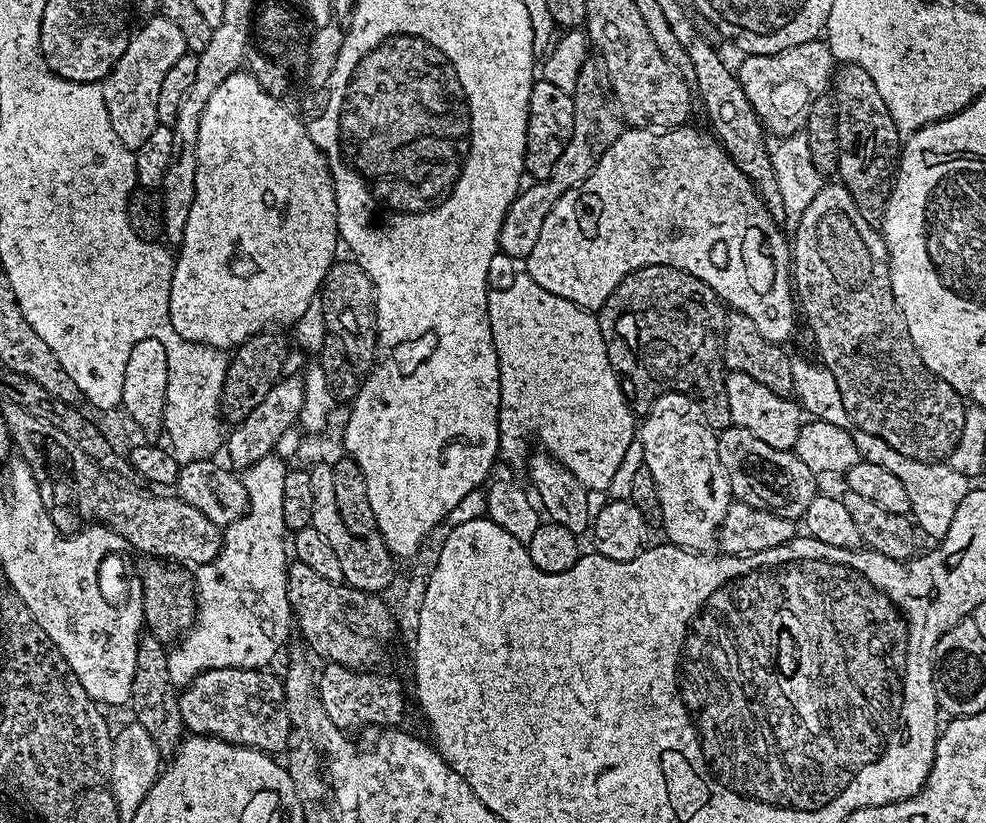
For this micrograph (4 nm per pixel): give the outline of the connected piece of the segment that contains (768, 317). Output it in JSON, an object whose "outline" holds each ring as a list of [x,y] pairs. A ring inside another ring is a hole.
{"outline":[[[685,126],[667,130],[653,130],[651,128],[624,130],[618,139],[604,151],[602,158],[594,166],[590,178],[586,178],[574,190],[562,194],[562,198],[558,198],[554,210],[550,210],[550,214],[546,214],[546,223],[542,225],[538,243],[534,245],[534,250],[530,250],[528,255],[526,274],[530,278],[534,278],[534,282],[538,282],[538,286],[542,286],[542,290],[550,290],[550,294],[566,298],[580,308],[598,310],[630,273],[638,271],[639,268],[648,268],[652,264],[665,264],[671,268],[686,270],[690,274],[694,274],[694,278],[706,282],[706,286],[713,288],[717,297],[729,309],[742,312],[748,318],[753,319],[754,324],[758,326],[758,332],[764,338],[772,344],[783,345],[784,340],[790,339],[792,331],[796,328],[796,308],[798,312],[798,304],[794,299],[794,272],[790,267],[792,254],[789,237],[787,240],[780,233],[781,225],[768,213],[768,208],[760,199],[756,187],[750,182],[750,178],[746,178],[746,174],[742,174],[742,170],[738,170],[736,163],[726,155],[724,149],[707,131],[705,131],[706,133],[699,132],[698,129],[692,127]]]}

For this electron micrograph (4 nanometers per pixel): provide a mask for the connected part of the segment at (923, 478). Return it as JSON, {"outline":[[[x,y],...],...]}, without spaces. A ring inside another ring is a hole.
{"outline":[[[857,433],[856,445],[861,457],[875,465],[883,466],[890,474],[895,474],[902,481],[902,486],[909,491],[911,502],[911,515],[914,523],[921,533],[928,536],[942,538],[950,530],[950,522],[957,513],[962,498],[970,490],[969,477],[958,473],[951,465],[941,461],[914,460],[908,455],[899,454],[898,450],[884,439],[874,434]]]}

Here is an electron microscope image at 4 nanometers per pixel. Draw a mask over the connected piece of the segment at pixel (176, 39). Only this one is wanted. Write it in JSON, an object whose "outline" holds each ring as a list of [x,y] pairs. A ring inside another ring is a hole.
{"outline":[[[153,14],[140,29],[131,33],[131,40],[125,53],[118,58],[111,72],[102,81],[106,98],[106,114],[110,114],[110,126],[118,134],[122,146],[135,150],[154,134],[158,123],[158,89],[170,66],[188,52],[186,38],[170,18]]]}

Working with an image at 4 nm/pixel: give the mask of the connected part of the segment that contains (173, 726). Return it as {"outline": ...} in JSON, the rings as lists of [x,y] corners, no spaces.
{"outline":[[[150,634],[141,635],[138,642],[138,658],[134,664],[134,682],[132,683],[132,699],[130,709],[135,723],[140,724],[154,740],[154,746],[161,757],[168,758],[175,753],[182,743],[186,729],[180,713],[180,698],[177,685],[170,678],[168,665],[169,649],[165,641],[154,638]]]}

